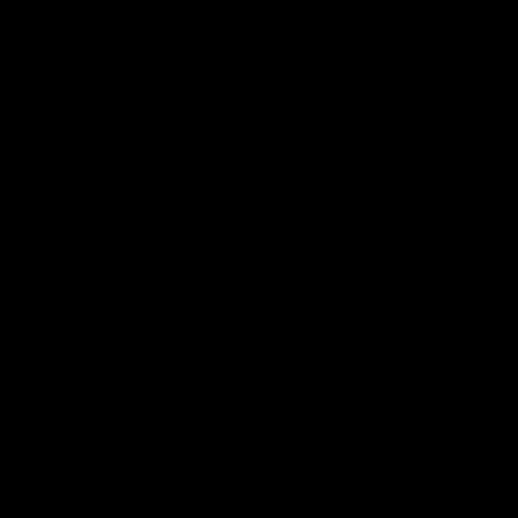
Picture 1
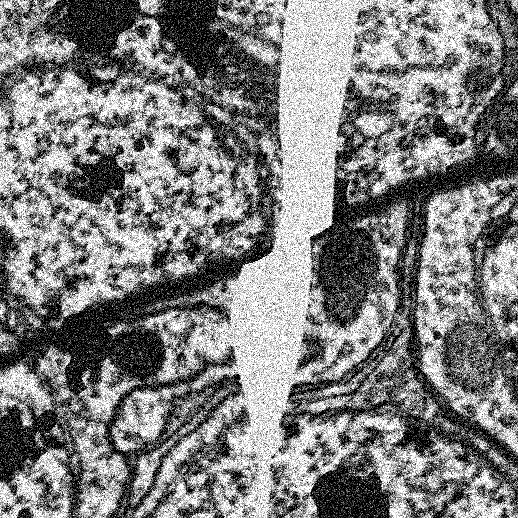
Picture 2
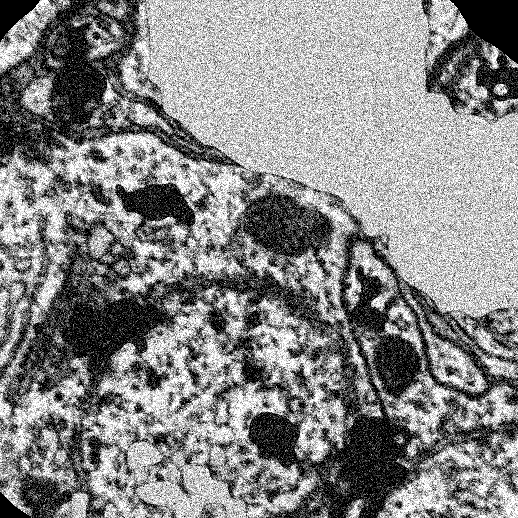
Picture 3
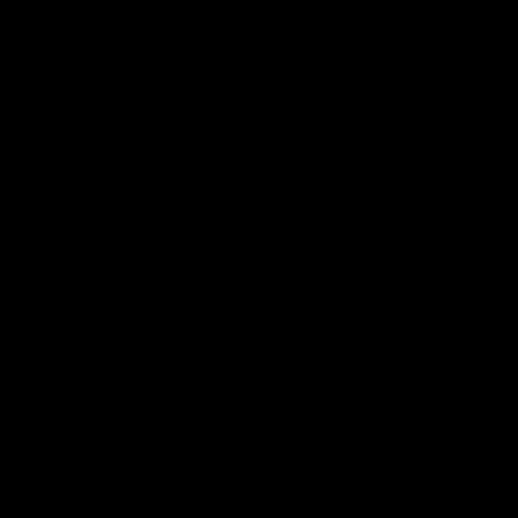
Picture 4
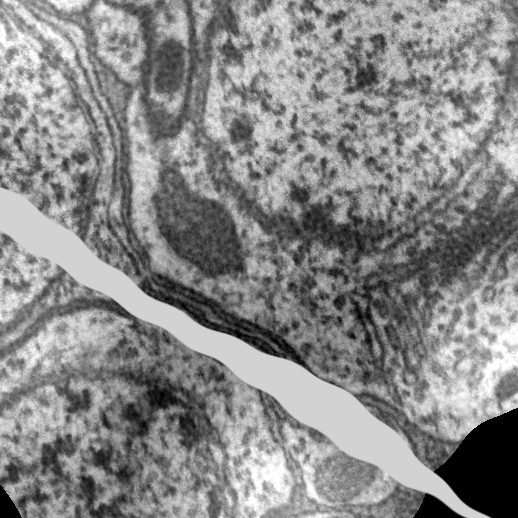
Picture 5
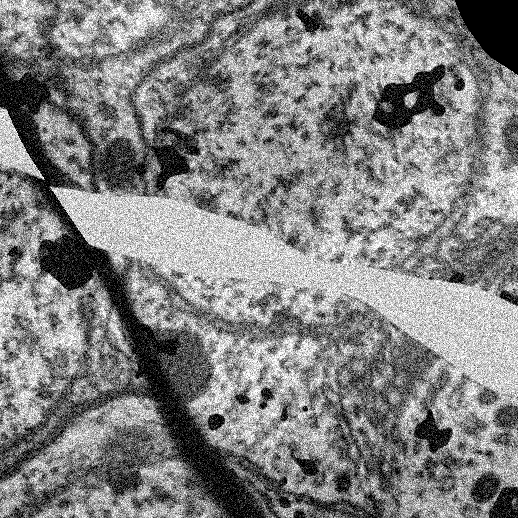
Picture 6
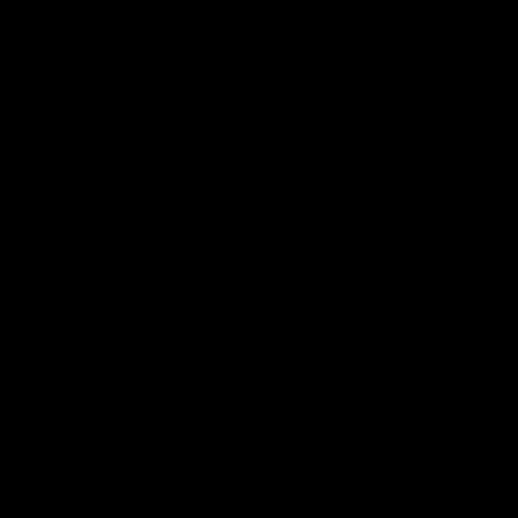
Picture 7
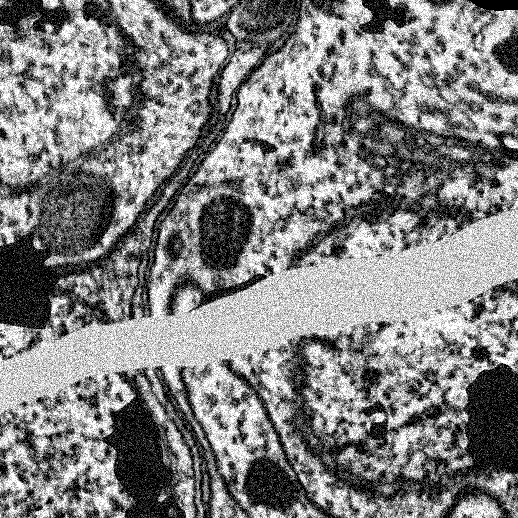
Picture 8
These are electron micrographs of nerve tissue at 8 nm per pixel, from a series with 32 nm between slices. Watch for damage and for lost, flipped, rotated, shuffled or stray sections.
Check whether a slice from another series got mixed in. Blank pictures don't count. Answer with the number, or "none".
none

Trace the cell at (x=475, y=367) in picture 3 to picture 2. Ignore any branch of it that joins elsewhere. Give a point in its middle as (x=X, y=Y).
(x=145, y=414)

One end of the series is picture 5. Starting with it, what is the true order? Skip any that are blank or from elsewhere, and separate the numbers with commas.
5, 6, 2, 3, 8

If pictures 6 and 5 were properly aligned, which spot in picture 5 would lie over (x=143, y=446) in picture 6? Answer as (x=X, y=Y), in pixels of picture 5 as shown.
(x=100, y=365)

